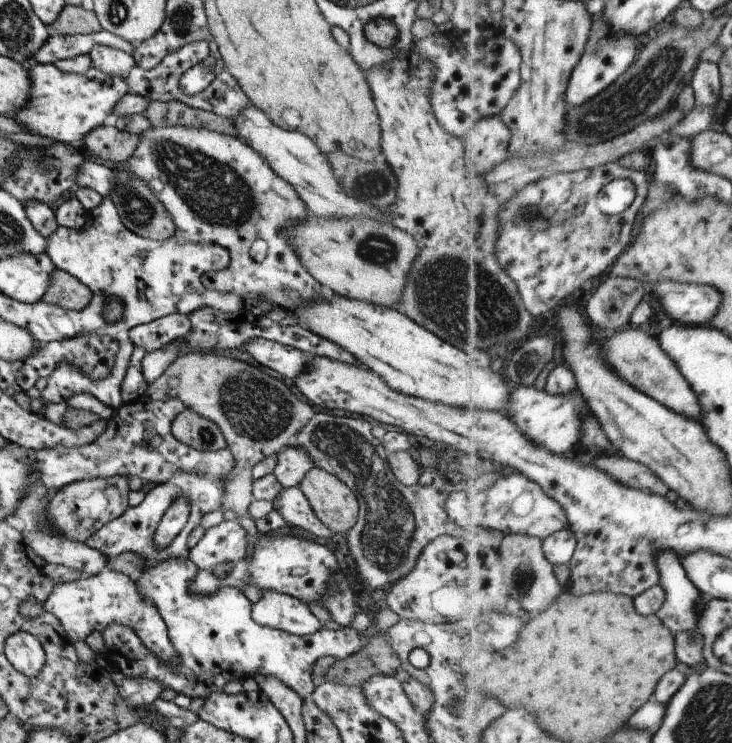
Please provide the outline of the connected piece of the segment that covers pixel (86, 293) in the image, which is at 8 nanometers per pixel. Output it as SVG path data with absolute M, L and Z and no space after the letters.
M56 268L48 280L48 290L40 301L64 309L80 311L92 300L92 292L78 278Z

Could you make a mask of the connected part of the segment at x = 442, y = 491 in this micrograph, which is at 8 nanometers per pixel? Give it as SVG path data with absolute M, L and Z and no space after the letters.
M316 412L310 422L300 428L300 432L292 440L296 448L306 450L306 454L314 460L316 467L322 468L344 482L354 492L359 500L359 510L356 524L347 532L346 542L350 556L356 562L358 582L362 591L366 586L382 588L386 584L394 584L400 578L409 574L415 566L415 561L420 557L421 551L438 536L451 535L452 537L464 536L465 528L457 526L446 513L446 500L456 493L462 486L456 476L443 470L424 472L419 477L419 482L412 487L403 486L391 473L386 460L386 452L382 444L372 435L370 422L362 418L348 418L348 416L332 416L324 412Z

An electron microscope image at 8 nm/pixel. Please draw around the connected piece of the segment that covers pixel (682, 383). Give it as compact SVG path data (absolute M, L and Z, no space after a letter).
M630 326L604 341L603 352L603 357L618 370L624 380L632 382L632 386L644 390L646 394L652 394L652 398L660 398L660 402L668 402L668 406L672 406L672 410L680 410L680 414L702 418L700 396L694 392L692 384L682 374L674 358L663 350L658 338Z

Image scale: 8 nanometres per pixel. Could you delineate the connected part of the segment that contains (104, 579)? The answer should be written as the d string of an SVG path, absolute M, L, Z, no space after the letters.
M106 567L95 576L83 576L81 580L74 582L60 582L58 586L54 586L47 599L48 612L60 620L65 634L73 642L86 641L94 630L102 631L110 624L124 624L136 634L144 648L156 656L162 666L170 670L176 670L180 666L180 656L172 646L160 612L156 610L156 606L152 606L152 602L140 598L136 584L126 574Z

